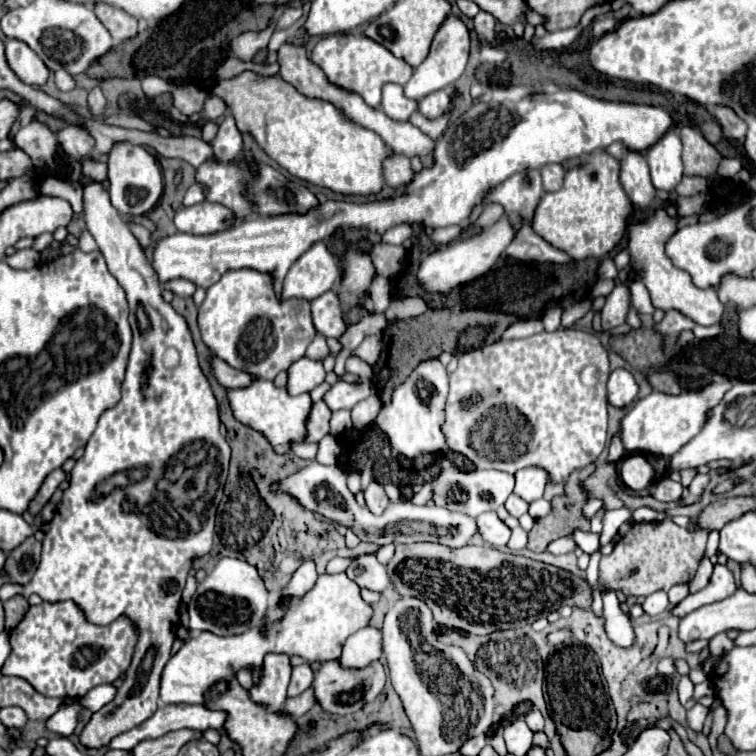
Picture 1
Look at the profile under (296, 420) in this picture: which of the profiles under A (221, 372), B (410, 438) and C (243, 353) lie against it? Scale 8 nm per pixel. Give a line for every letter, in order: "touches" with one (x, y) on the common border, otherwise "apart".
A: touches (241, 387)
B: apart
C: touches (263, 379)

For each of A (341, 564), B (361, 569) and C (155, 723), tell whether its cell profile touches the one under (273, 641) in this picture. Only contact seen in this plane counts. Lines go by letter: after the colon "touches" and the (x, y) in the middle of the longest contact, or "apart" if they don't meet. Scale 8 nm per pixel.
A: touches (335, 573)
B: touches (352, 580)
C: touches (181, 704)

